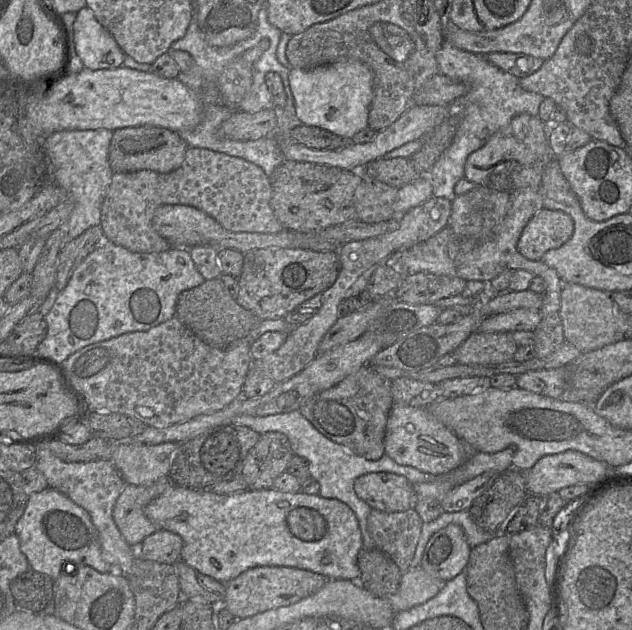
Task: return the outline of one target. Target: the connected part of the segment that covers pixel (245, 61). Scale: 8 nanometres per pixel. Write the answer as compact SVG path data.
M262 40L255 47L245 51L241 56L228 63L222 71L200 68L192 55L183 50L169 50L168 53L177 63L180 73L177 78L192 90L198 92L205 103L223 103L232 110L237 110L251 88L254 72L254 63L269 47L268 40Z

